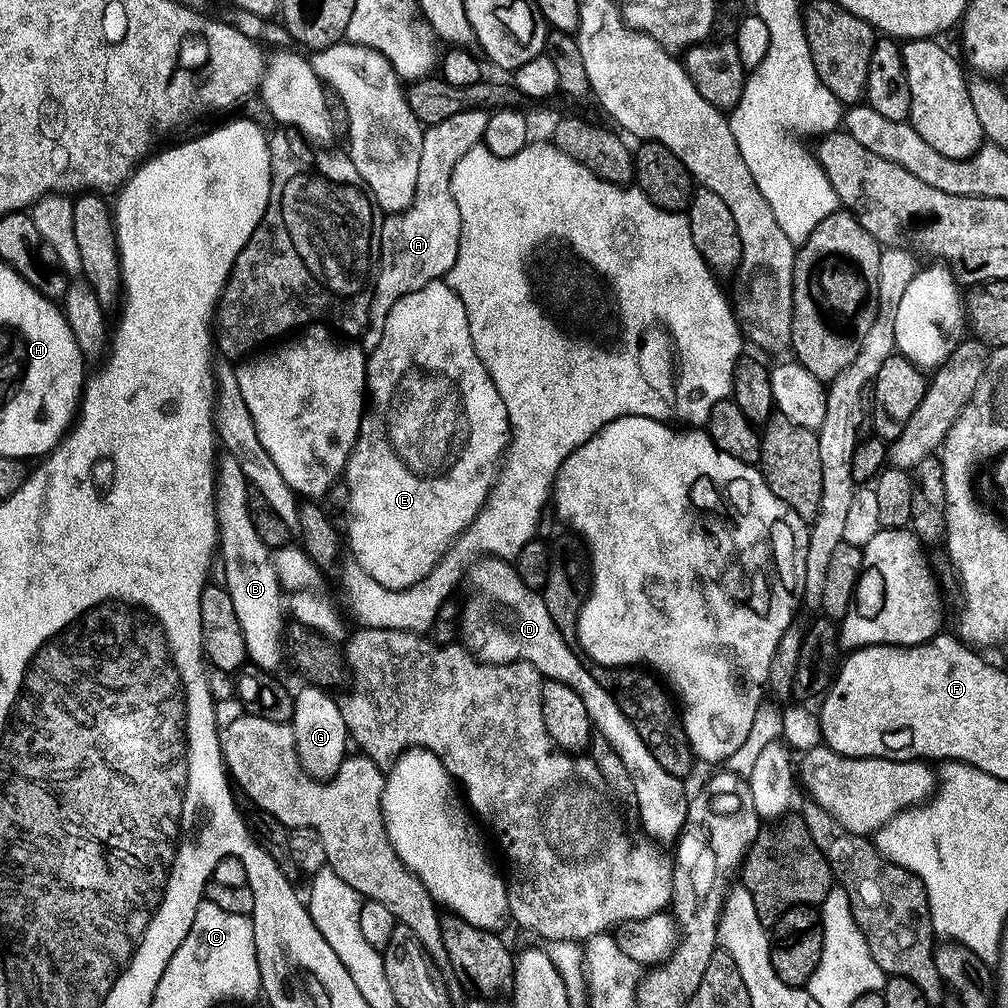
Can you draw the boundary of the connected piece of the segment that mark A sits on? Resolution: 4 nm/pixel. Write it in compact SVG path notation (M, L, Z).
M470 108L462 110L458 114L450 114L446 122L429 124L424 129L424 141L422 142L422 158L418 162L418 182L416 183L416 199L404 212L395 217L396 220L386 230L380 232L380 267L376 273L376 289L372 295L372 305L368 315L368 328L358 343L365 353L370 354L382 342L382 330L386 326L386 318L398 302L398 298L406 298L414 290L422 290L431 280L439 280L454 266L460 249L460 231L462 230L462 218L458 214L458 204L452 197L452 174L458 158L466 154L476 144L484 139L486 122L489 113L482 108Z

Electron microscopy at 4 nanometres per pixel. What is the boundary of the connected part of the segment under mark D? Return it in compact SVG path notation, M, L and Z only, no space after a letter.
M487 557L469 567L464 576L469 584L460 620L465 647L484 664L502 665L512 664L518 660L526 661L527 664L534 665L538 669L541 677L566 683L572 690L576 690L584 702L586 711L588 711L593 729L608 740L608 744L618 754L623 766L628 771L636 794L636 813L639 814L642 826L647 831L645 833L653 841L659 843L675 841L684 828L686 814L688 813L688 793L686 794L684 788L685 781L681 777L667 773L655 761L649 748L639 737L638 730L635 730L633 723L623 714L611 692L606 691L598 683L595 673L590 668L589 670L586 669L582 664L583 659L572 652L571 643L565 639L555 626L553 618L550 617L543 595L539 591L526 586L517 573L515 565L503 557Z

